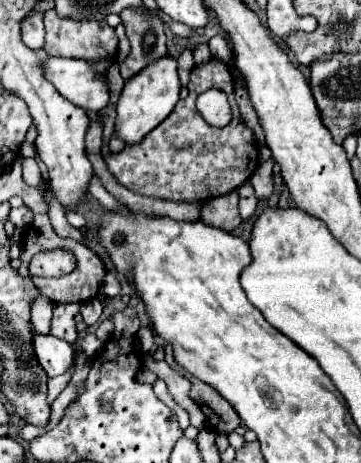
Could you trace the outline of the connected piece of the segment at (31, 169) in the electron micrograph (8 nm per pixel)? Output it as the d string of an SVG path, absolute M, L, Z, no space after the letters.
M23 158L23 180L31 186L41 184L41 172L39 172L35 158Z

